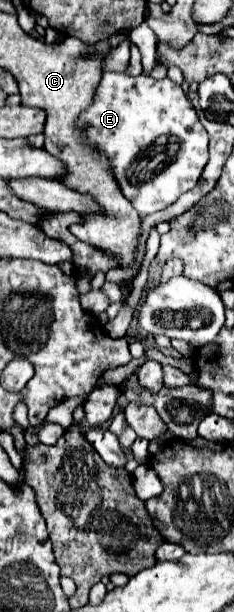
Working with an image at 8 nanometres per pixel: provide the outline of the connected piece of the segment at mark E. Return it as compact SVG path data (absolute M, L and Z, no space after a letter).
M105 72L97 86L93 104L79 114L77 128L81 128L87 142L109 160L109 170L121 194L133 204L139 216L163 210L165 206L173 204L183 192L191 190L197 184L205 162L209 160L207 130L199 122L181 86L169 78L153 80L145 74L133 78L125 72Z

